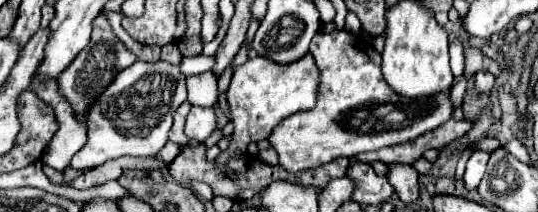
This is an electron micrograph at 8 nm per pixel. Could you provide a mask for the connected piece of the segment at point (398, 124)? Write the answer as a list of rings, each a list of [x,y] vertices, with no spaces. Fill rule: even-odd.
[[[349,31],[317,33],[309,53],[321,71],[317,103],[313,109],[285,117],[267,137],[279,155],[279,165],[289,173],[321,167],[337,157],[353,157],[387,145],[413,141],[421,133],[451,119],[449,89],[447,93],[439,93],[439,97],[429,97],[425,103],[399,97],[389,89],[381,75],[381,55],[375,53],[365,37]]]

